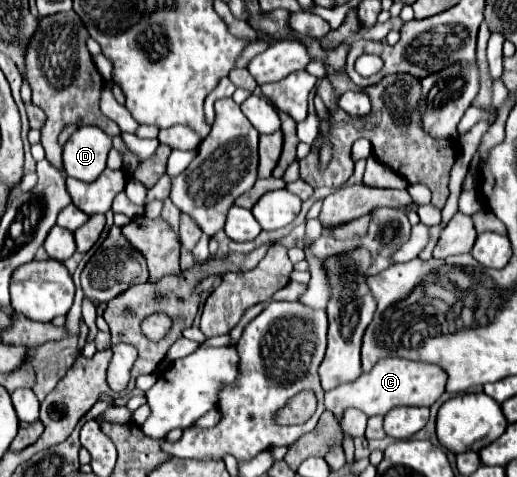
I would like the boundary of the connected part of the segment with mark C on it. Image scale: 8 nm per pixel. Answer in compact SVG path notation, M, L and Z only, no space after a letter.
M388 357L378 361L370 373L362 373L356 381L338 385L336 389L328 391L326 409L332 411L334 417L340 417L344 415L346 409L354 407L372 417L372 415L386 415L390 409L402 405L430 407L444 393L444 385L446 385L446 373L438 365Z

